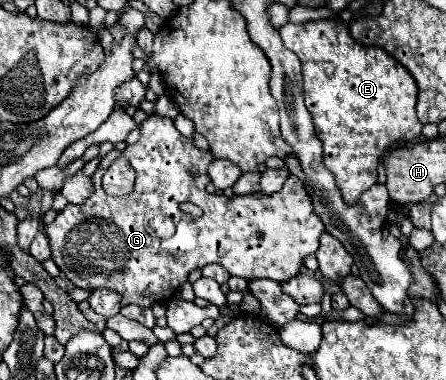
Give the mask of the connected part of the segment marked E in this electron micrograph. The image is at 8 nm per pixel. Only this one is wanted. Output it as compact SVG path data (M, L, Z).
M338 20L284 24L282 42L302 62L304 102L314 116L316 134L324 148L324 166L334 174L346 204L354 206L362 192L376 184L376 168L382 152L398 142L422 136L416 116L416 82L390 54L376 46L362 46L350 38L348 26Z

